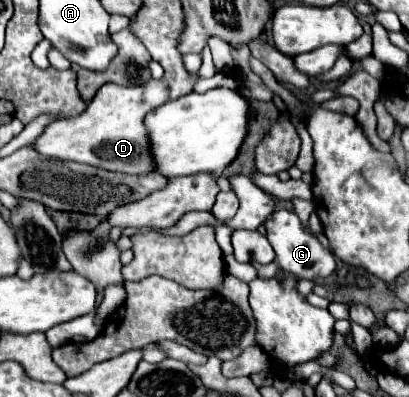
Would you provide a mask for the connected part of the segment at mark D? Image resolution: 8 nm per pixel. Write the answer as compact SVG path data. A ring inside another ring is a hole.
M152 79L148 81L148 85L140 87L122 87L108 83L96 93L96 97L90 101L88 109L82 115L70 119L56 119L50 125L46 125L42 135L36 137L36 141L32 143L32 147L46 159L76 161L132 175L150 173L154 171L154 165L142 121L150 109L166 101L168 87L162 79Z

